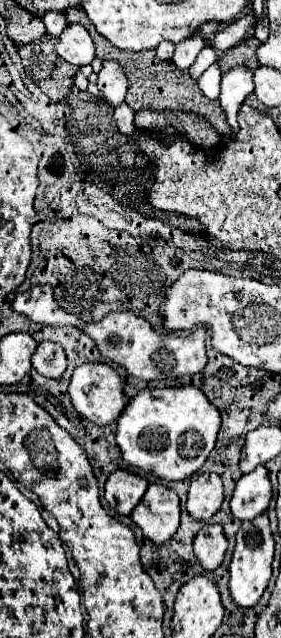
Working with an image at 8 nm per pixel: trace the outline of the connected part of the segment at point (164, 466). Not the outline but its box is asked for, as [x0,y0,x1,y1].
[116,385,220,481]

